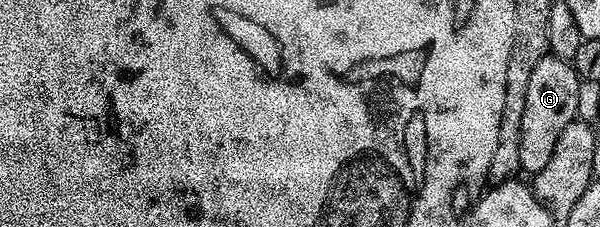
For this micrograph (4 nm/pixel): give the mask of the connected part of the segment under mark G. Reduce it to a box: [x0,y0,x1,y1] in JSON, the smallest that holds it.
[518,57,582,176]

